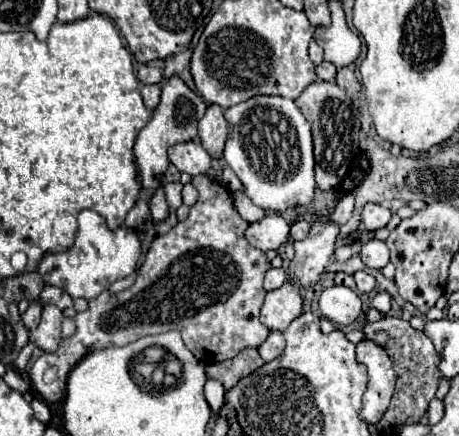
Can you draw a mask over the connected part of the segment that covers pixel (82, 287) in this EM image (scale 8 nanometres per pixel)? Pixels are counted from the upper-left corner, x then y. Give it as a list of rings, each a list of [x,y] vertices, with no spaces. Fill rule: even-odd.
[[[86,208],[78,214],[78,232],[74,246],[60,254],[46,254],[38,264],[38,274],[42,276],[44,284],[62,288],[72,298],[90,300],[100,292],[108,290],[112,282],[134,274],[140,258],[142,258],[142,242],[136,230],[126,226],[110,230],[106,226],[106,220],[98,212]]]

